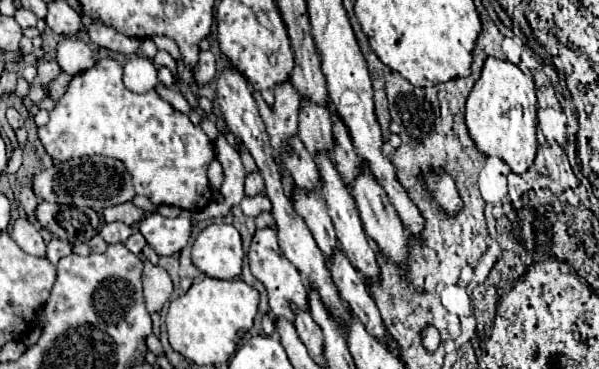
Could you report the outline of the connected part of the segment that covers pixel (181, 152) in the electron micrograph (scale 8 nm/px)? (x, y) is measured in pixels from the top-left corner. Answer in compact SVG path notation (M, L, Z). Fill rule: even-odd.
M105 56L105 58L97 60L93 68L89 68L89 70L85 70L85 72L81 72L81 74L75 74L75 76L71 78L71 82L69 82L65 94L55 102L55 108L49 112L49 122L47 122L43 128L39 128L39 140L41 140L43 148L47 150L47 154L49 154L55 162L67 162L67 160L71 160L71 158L83 158L83 156L93 156L93 154L103 154L103 156L117 158L117 160L121 160L121 162L127 166L127 170L129 170L129 174L131 174L131 178L133 178L133 184L135 184L135 192L137 192L139 196L147 196L147 198L149 198L153 204L157 204L157 206L169 204L169 206L177 206L177 208L181 208L181 210L191 210L191 212L203 210L203 208L211 202L211 188L209 188L209 182L207 182L207 166L215 160L215 146L213 146L213 142L207 138L207 134L205 134L199 126L193 126L191 120L189 120L185 114L177 112L177 110L175 110L167 100L163 100L155 90L145 92L145 94L135 94L135 92L131 92L131 90L127 90L127 88L123 86L121 76L123 76L123 64L121 64L119 60L115 60L115 58L111 58L111 56Z

